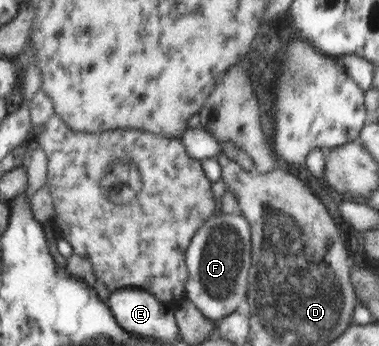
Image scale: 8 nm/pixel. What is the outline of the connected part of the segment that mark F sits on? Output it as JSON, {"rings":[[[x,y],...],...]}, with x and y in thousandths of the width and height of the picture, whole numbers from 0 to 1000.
{"rings":[[[578,613],[559,633],[544,633],[499,694],[485,861],[559,931],[602,916],[649,855],[649,803],[657,803],[654,775],[665,760],[665,671],[654,671],[654,645],[633,613]]]}

